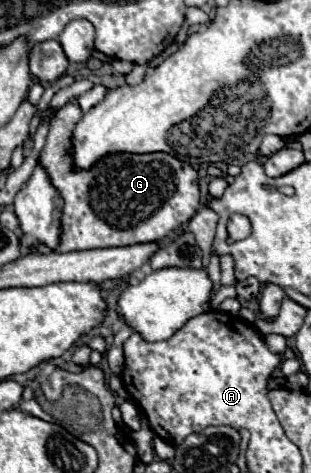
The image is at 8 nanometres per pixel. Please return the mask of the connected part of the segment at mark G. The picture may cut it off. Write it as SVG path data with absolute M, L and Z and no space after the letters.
M78 102L64 104L52 118L50 130L46 136L46 144L40 150L38 164L48 172L52 186L64 198L62 208L62 224L60 224L60 242L56 252L72 252L72 250L88 250L88 248L110 248L110 246L132 246L158 242L170 232L180 230L198 210L200 206L200 190L198 190L198 174L196 170L172 154L106 154L100 158L90 170L76 170L72 150L72 130L82 118L82 108Z

